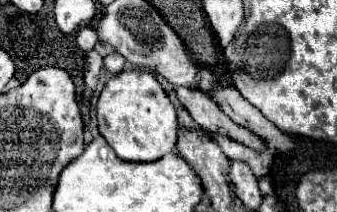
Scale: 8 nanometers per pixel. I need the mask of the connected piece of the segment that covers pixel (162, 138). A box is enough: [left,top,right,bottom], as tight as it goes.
[96,71,176,161]

